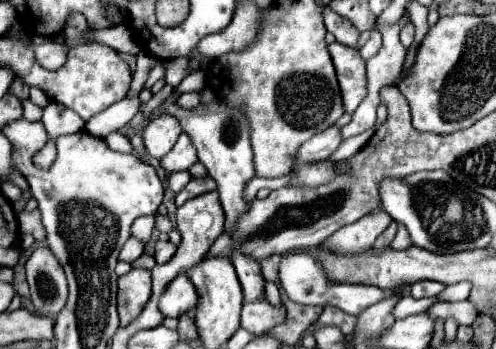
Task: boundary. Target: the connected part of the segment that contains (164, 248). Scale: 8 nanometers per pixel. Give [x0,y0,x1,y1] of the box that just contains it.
[154,241,176,263]

